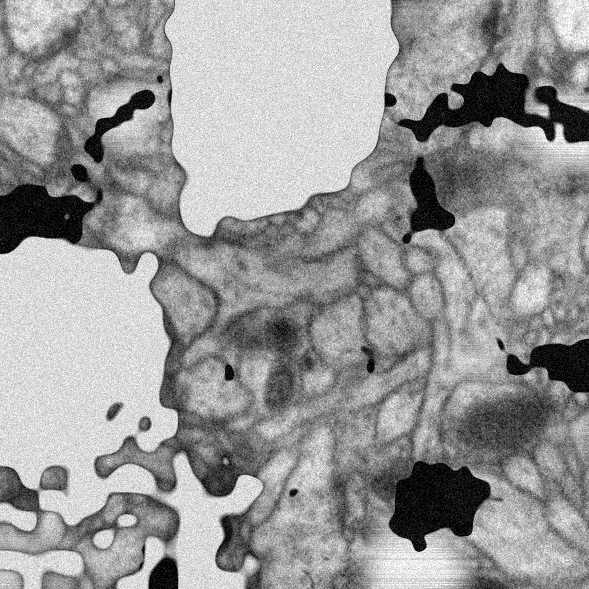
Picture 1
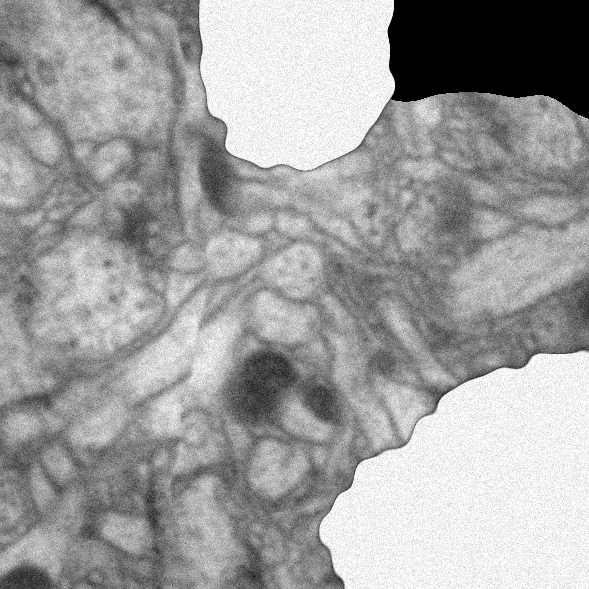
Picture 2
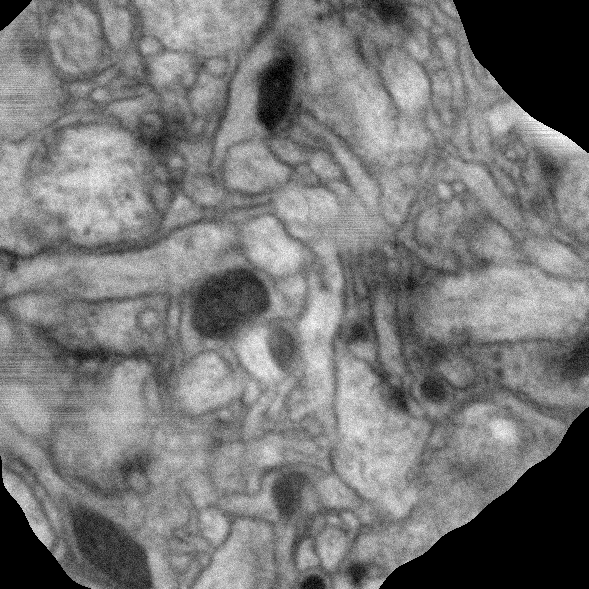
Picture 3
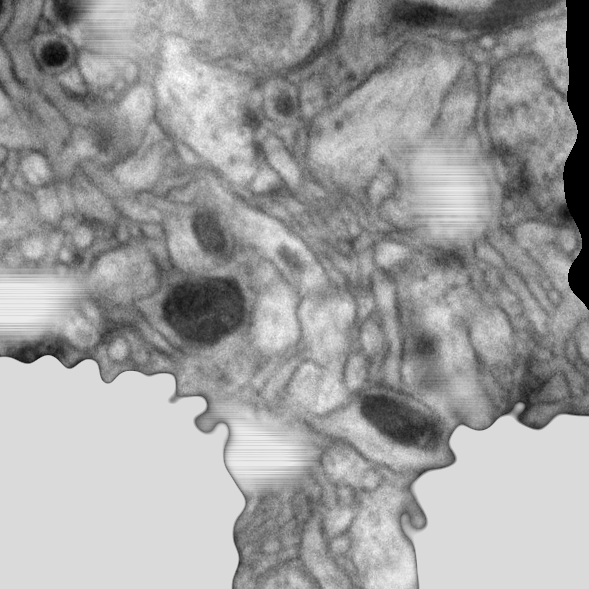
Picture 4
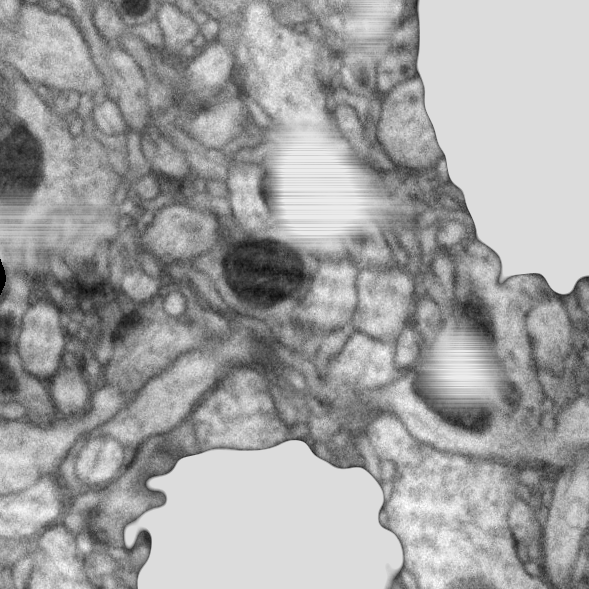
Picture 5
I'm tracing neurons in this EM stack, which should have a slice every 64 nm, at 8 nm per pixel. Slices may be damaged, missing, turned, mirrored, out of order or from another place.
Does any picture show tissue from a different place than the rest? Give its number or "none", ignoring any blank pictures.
none

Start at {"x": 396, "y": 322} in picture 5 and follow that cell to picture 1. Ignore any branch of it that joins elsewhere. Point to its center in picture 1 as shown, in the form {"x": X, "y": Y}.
{"x": 394, "y": 329}

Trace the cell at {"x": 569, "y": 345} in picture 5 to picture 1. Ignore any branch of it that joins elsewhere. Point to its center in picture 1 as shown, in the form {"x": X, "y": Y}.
{"x": 530, "y": 295}

